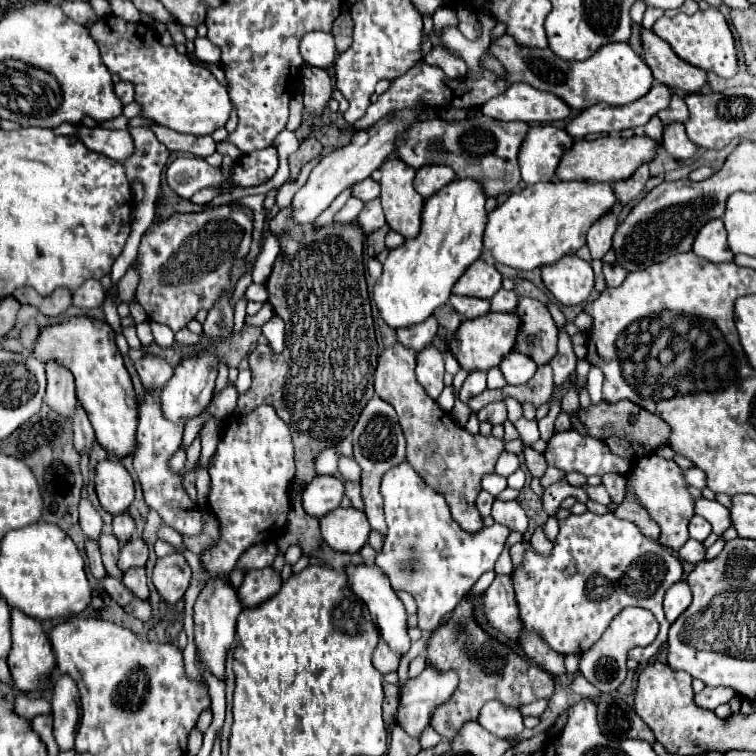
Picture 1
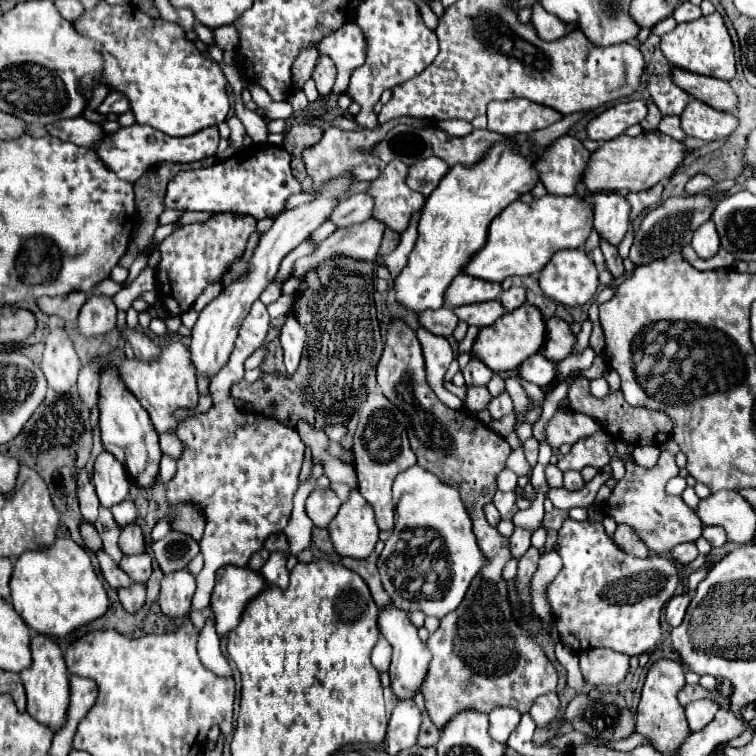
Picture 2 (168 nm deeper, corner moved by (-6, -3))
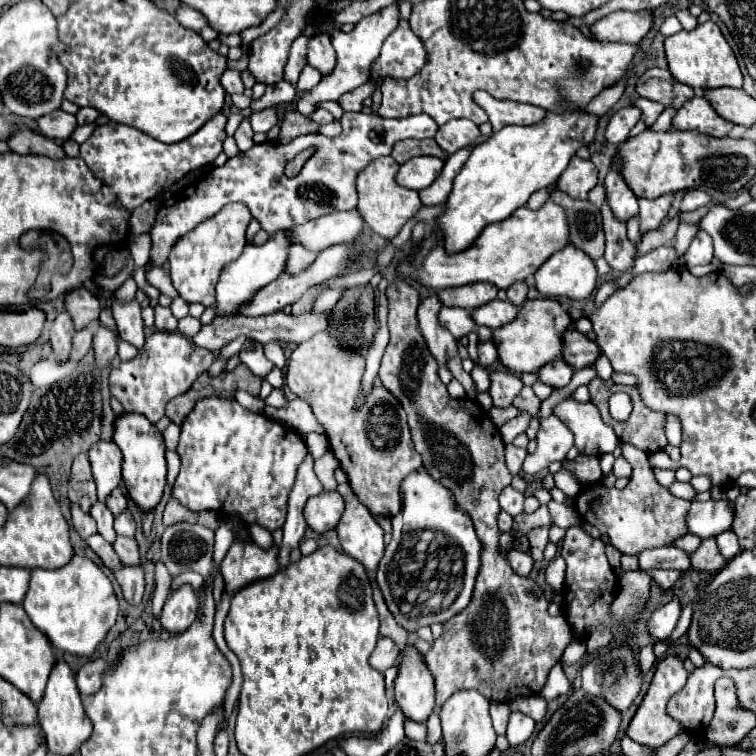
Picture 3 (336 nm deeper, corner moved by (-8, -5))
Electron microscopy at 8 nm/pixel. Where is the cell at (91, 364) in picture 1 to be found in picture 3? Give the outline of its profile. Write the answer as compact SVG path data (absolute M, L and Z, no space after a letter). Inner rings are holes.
M121 413L113 421L115 433L113 441L123 453L123 481L127 485L129 497L143 509L151 511L163 495L165 489L165 475L167 475L167 465L165 465L165 443L159 433L159 429L147 419L141 417L139 413Z

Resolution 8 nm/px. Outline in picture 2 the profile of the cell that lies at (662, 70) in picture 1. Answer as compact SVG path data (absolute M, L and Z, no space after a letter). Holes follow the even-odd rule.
M673 69L671 77L683 91L707 103L713 109L735 113L739 107L739 99L727 81L719 81L715 77L701 77L695 73L687 73L683 69Z

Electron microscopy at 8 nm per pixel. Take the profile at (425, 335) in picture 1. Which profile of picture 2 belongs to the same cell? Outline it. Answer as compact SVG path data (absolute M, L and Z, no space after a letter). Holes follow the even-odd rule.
M447 307L423 311L423 313L419 315L419 321L421 321L421 325L423 325L427 331L431 331L431 333L435 333L435 335L441 335L441 337L449 337L449 335L455 331L457 323L459 323L459 319L455 317L453 309L447 309Z

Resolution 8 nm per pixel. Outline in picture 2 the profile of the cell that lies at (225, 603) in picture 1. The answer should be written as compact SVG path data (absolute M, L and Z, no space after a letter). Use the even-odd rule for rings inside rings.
M227 565L217 571L211 607L219 637L227 635L233 627L237 627L245 605L263 589L265 589L263 575L251 571L249 567Z

